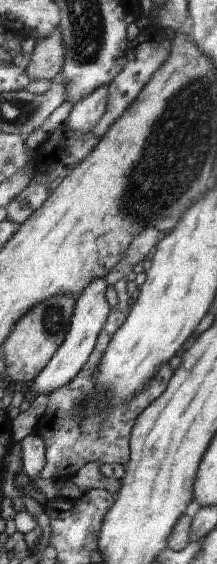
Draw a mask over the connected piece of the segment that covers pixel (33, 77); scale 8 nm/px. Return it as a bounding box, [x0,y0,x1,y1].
[24,28,64,81]

